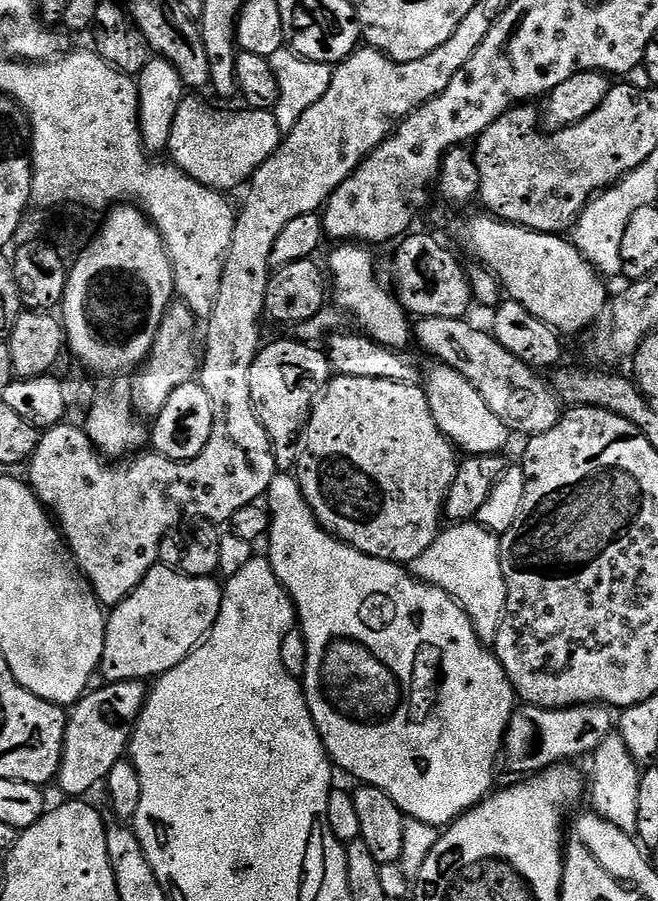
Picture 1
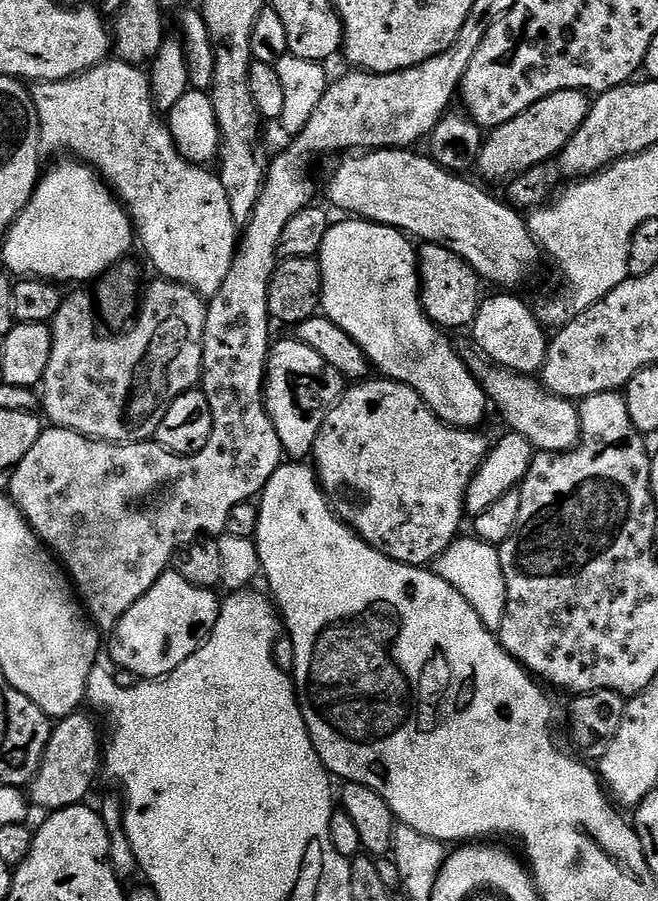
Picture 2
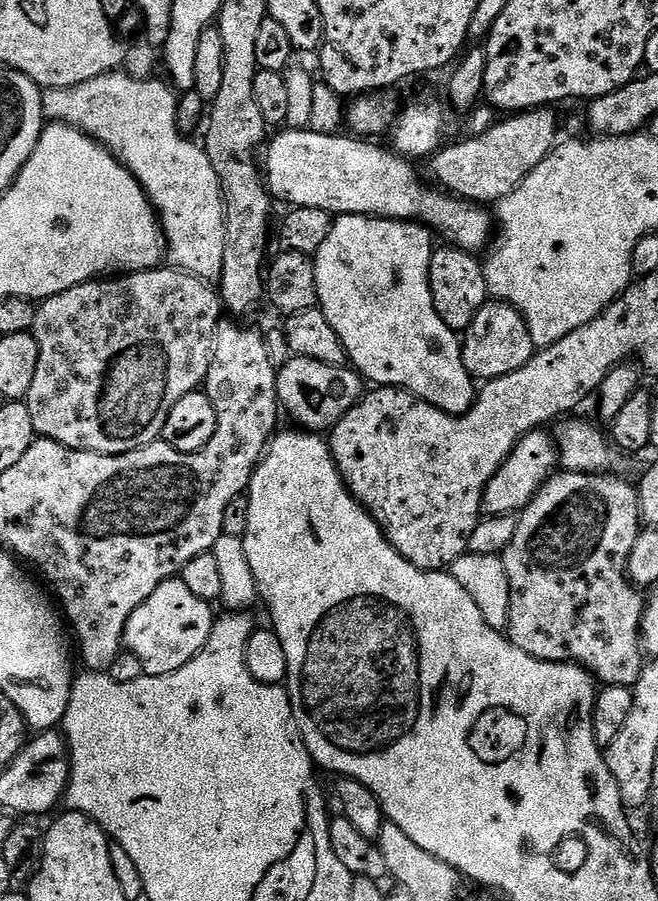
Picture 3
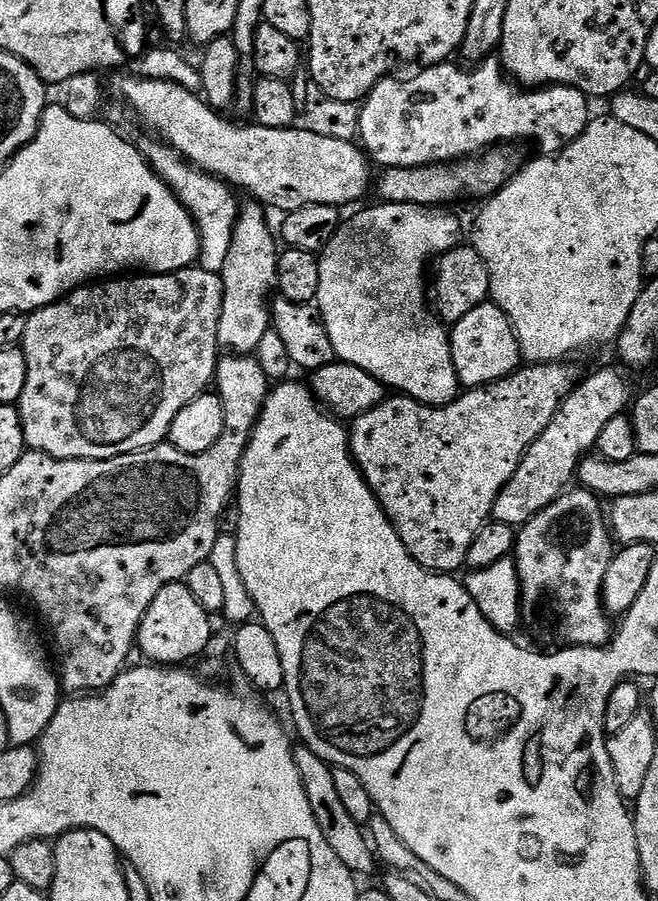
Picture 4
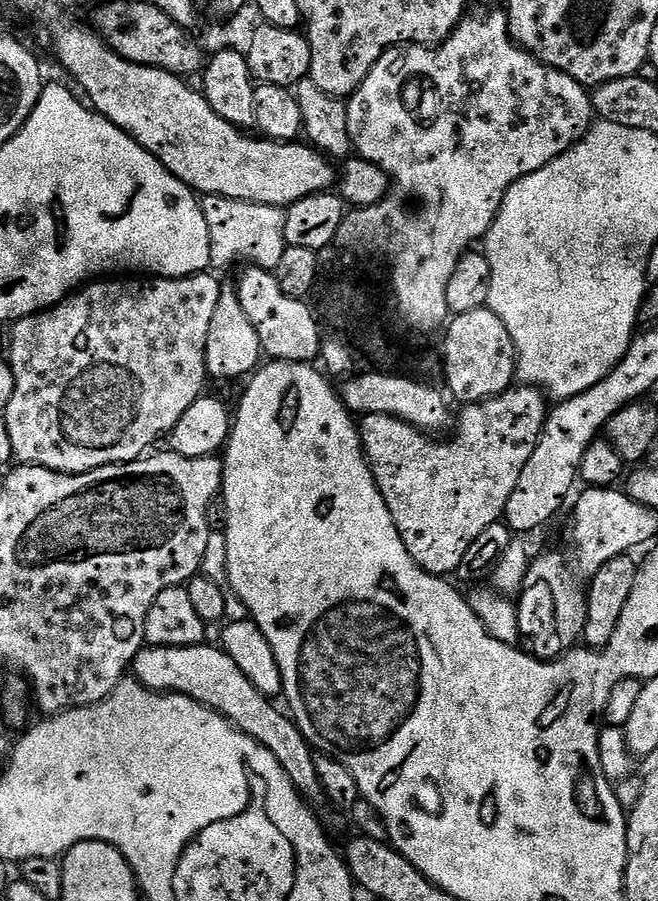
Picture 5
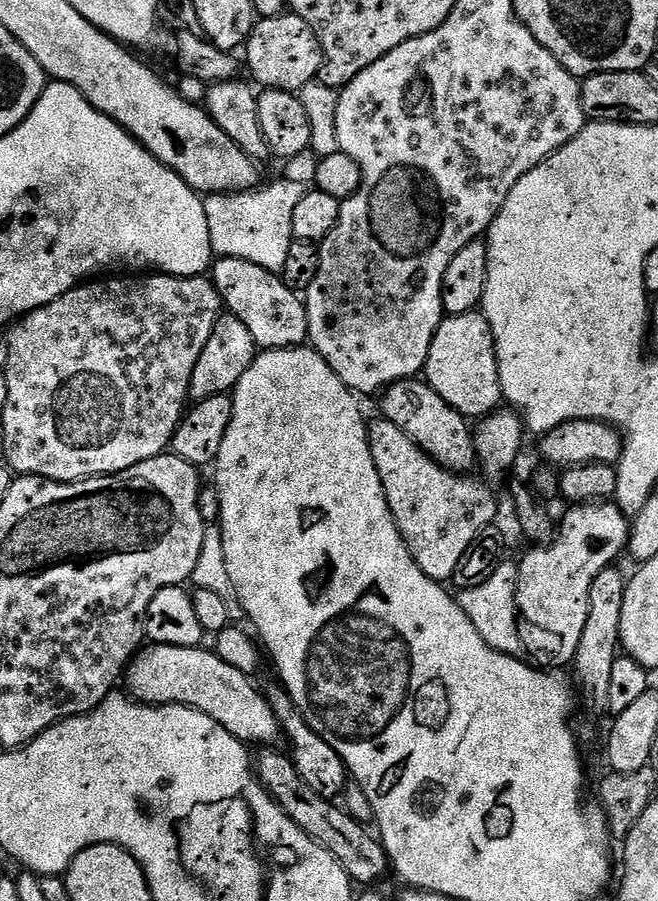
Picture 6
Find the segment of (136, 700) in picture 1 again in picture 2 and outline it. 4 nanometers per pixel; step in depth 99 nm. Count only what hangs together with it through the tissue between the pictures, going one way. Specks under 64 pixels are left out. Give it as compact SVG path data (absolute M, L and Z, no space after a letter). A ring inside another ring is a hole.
M77 710L53 727L52 737L30 785L31 803L35 807L37 804L40 808L48 808L44 810L49 813L87 801L96 775L102 772L102 744L96 741L96 724L82 713Z

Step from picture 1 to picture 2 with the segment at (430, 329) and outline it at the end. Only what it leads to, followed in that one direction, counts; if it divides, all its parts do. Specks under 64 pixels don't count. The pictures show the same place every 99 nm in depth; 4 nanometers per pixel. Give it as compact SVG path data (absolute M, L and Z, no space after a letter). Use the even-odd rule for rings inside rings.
M484 362L481 368L475 369L477 380L484 387L489 401L500 411L500 416L509 425L511 431L517 432L526 442L532 444L536 452L568 452L575 448L580 442L580 409L571 400L564 400L560 396L555 396L553 392L548 391L539 379L533 378L528 374L519 372L510 372L507 368L493 366L491 363Z

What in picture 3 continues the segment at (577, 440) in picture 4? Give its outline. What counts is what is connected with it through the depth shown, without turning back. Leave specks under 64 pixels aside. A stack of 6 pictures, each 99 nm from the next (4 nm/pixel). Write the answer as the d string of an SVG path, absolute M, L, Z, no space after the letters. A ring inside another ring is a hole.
M533 430L527 432L514 446L506 462L490 478L482 494L481 513L484 516L516 516L539 494L541 486L554 475L558 468L558 449L556 441L547 431Z

